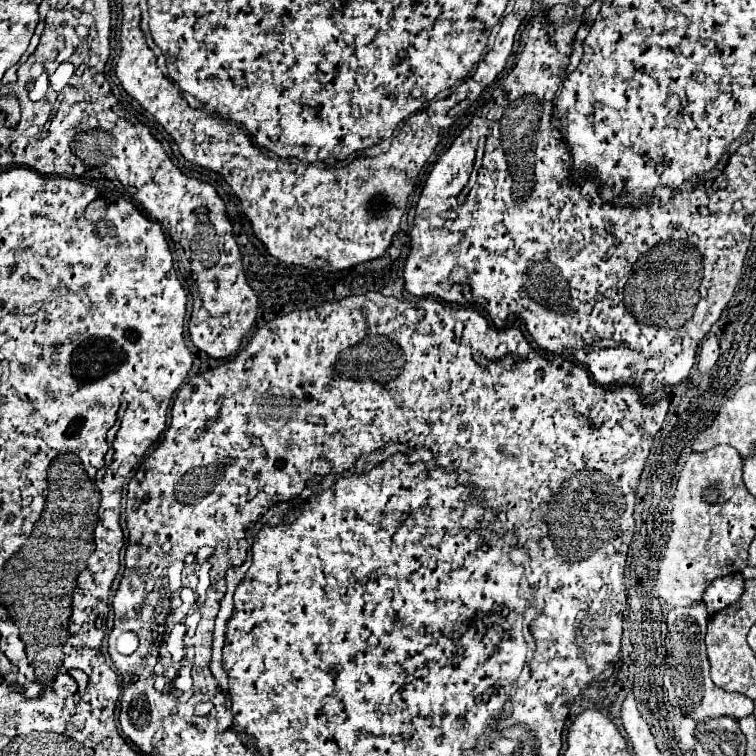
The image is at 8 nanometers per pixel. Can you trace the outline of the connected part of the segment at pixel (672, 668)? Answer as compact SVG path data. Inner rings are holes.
M697 603L691 607L675 607L667 613L667 691L671 697L679 699L679 705L693 713L695 721L703 721L707 717L733 715L733 719L747 717L753 713L753 701L739 693L727 693L713 685L709 677L709 661L705 653L705 629L709 623L709 615L705 605Z

